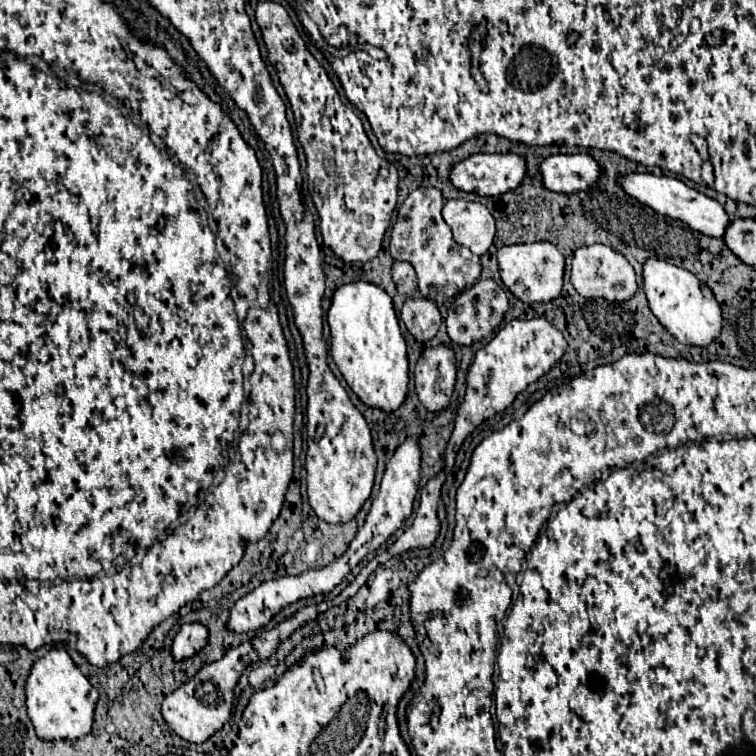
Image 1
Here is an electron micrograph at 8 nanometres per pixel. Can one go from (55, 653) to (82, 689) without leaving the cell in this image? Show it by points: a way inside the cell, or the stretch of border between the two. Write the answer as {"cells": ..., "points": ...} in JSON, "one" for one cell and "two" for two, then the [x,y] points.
{"cells":"one","points":[[67,672]]}

